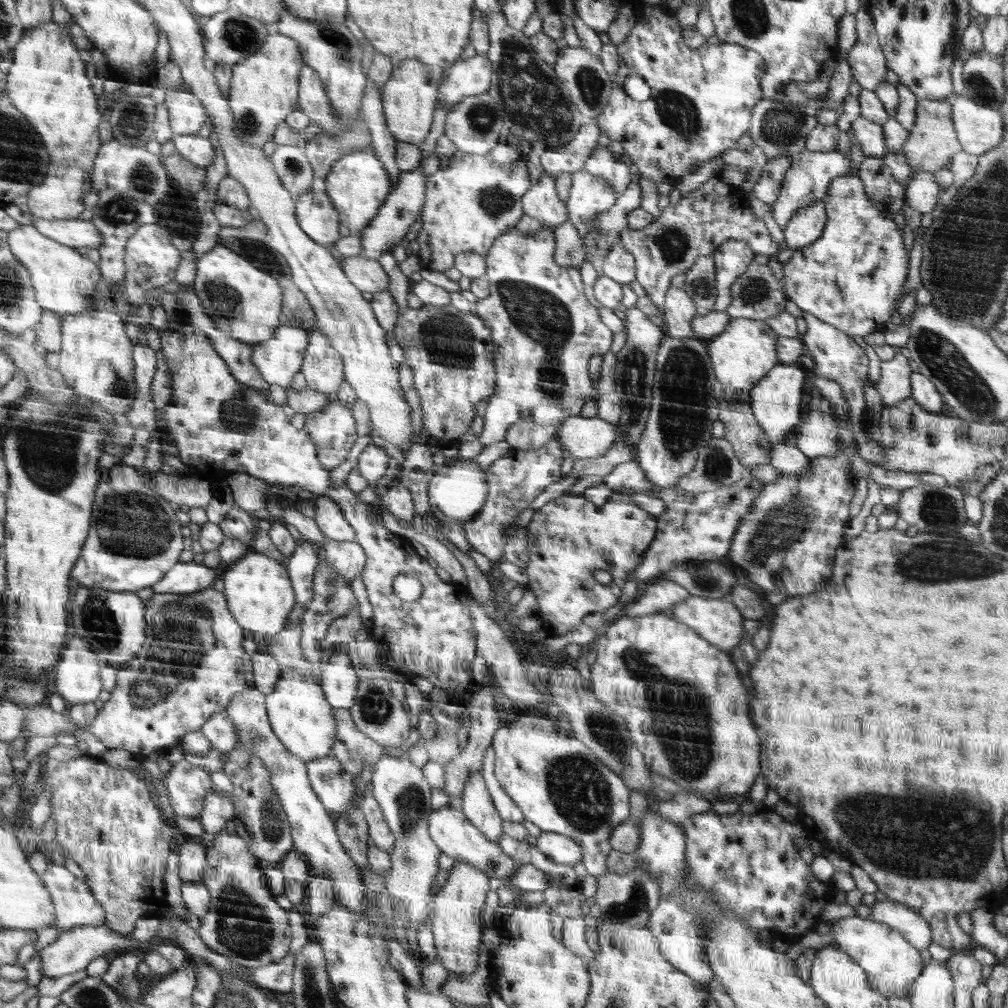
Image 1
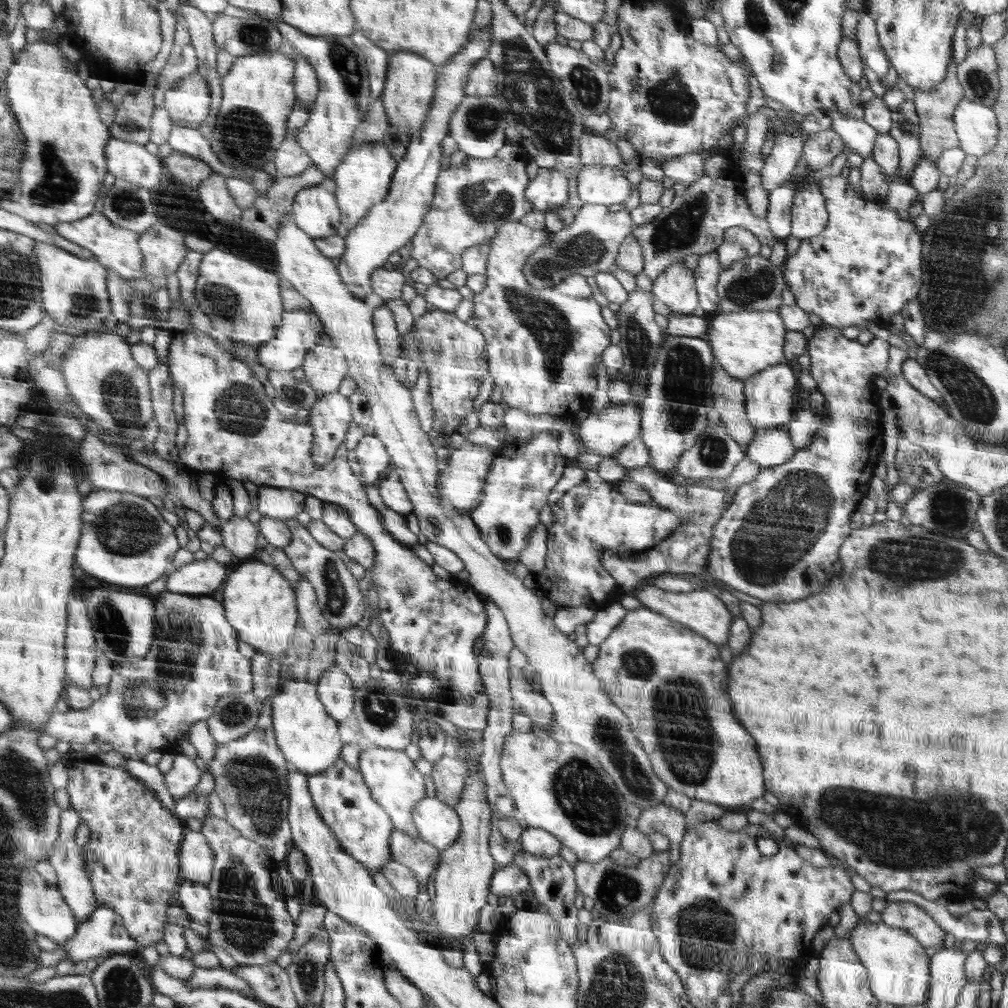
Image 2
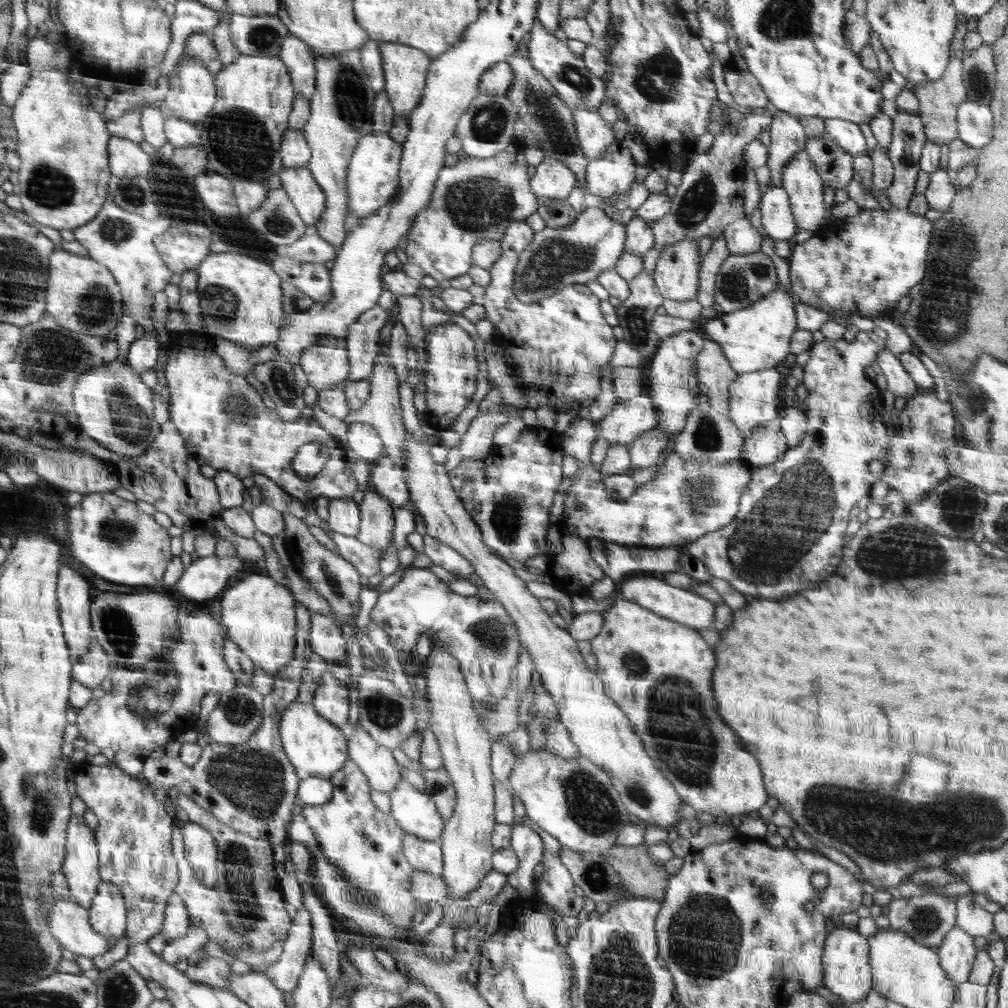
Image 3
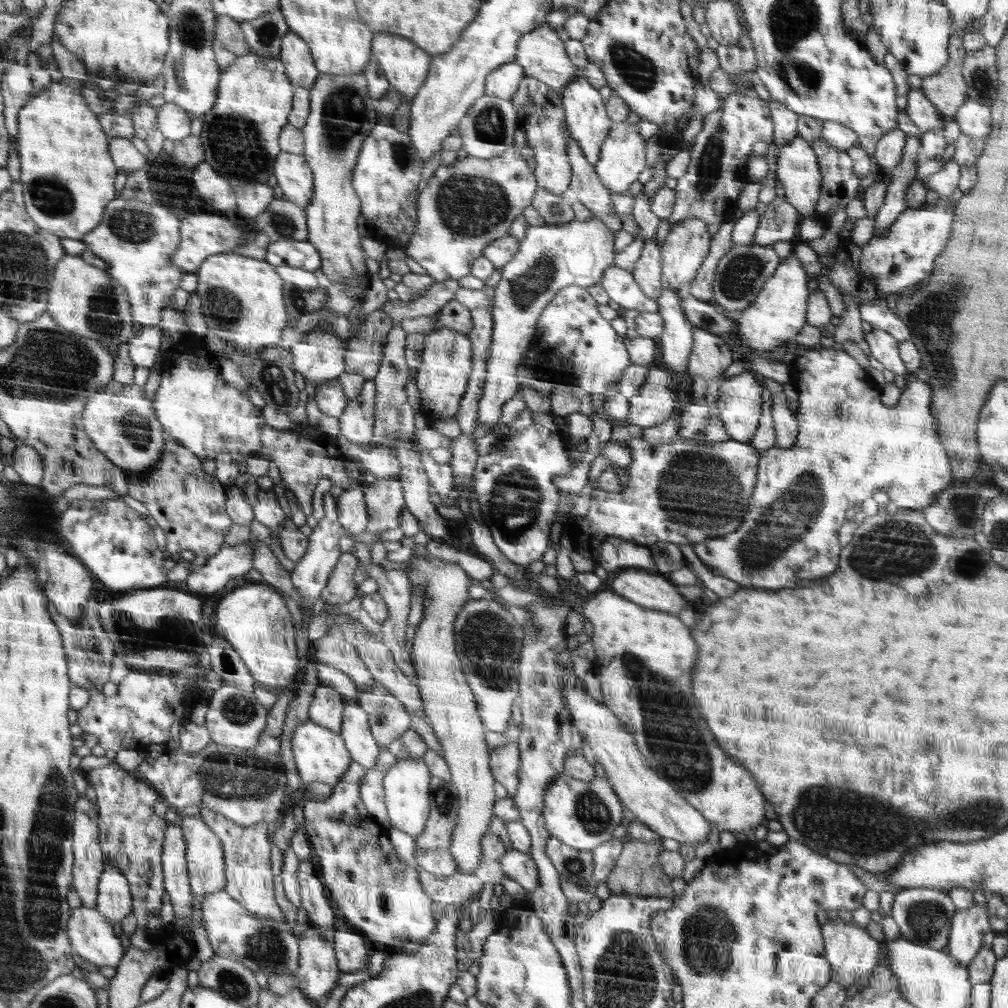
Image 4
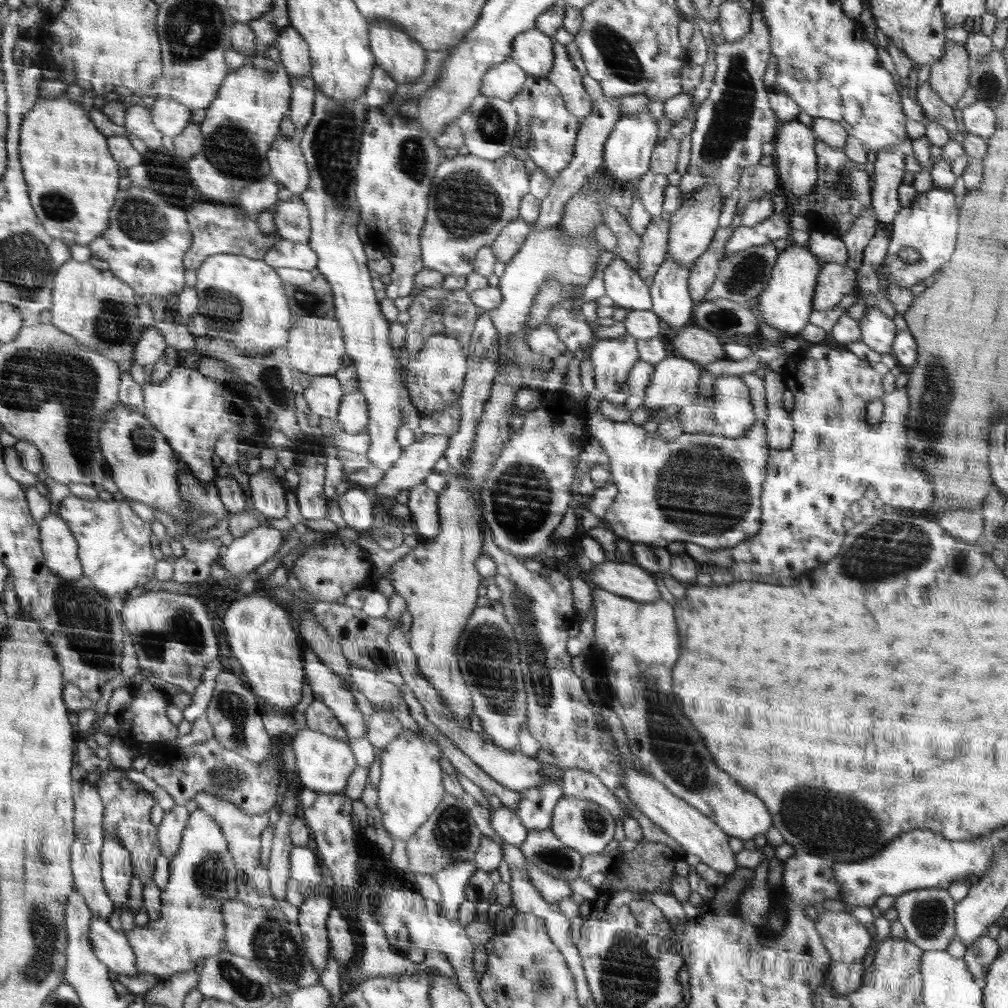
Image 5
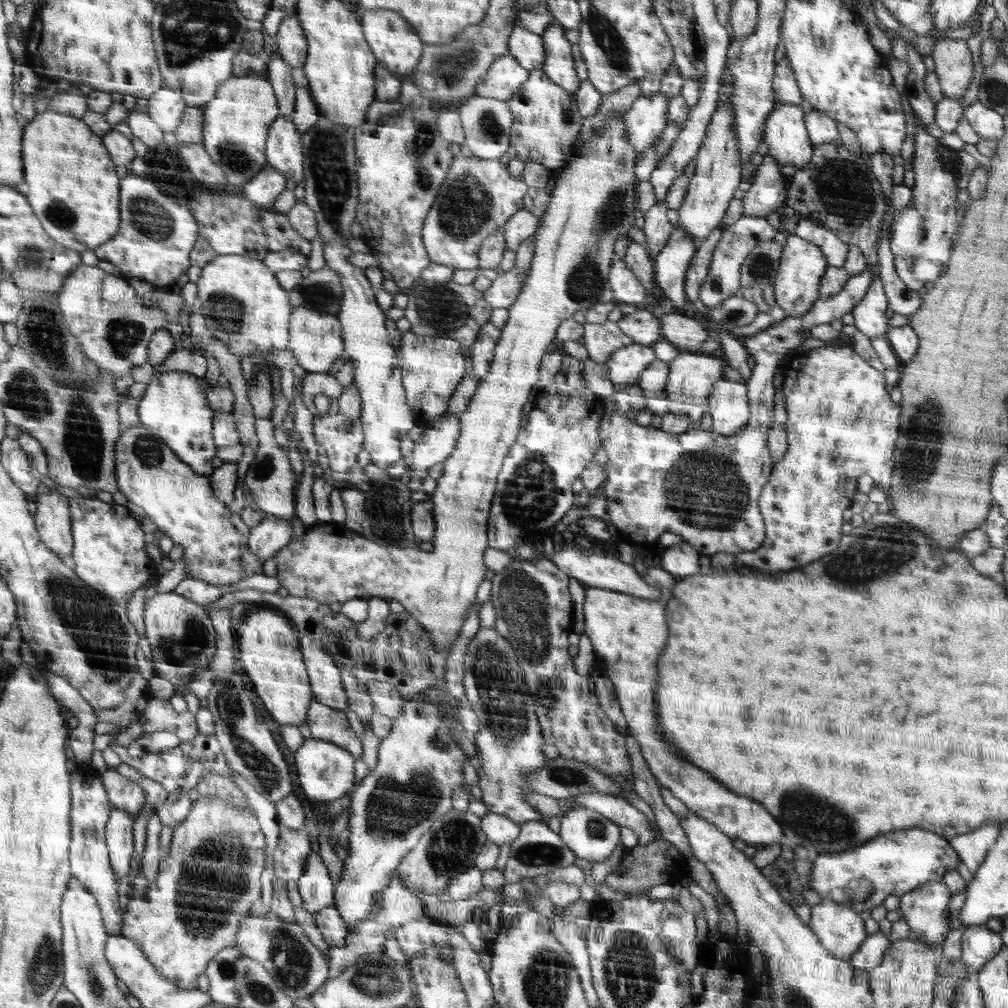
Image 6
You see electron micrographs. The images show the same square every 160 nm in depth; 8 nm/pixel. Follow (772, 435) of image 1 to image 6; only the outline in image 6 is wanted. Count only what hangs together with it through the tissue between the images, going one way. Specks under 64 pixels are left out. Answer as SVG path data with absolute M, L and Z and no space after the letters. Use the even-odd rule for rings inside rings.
M722 378L713 384L707 398L706 411L710 412L711 430L720 436L732 437L750 418L747 386Z

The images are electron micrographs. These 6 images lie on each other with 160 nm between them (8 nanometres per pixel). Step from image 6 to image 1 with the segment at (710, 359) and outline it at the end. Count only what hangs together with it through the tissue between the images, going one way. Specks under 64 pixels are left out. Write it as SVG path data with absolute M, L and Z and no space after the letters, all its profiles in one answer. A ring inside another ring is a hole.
M580 415L565 418L556 436L556 440L576 459L602 456L621 438L618 425L598 416L584 418Z

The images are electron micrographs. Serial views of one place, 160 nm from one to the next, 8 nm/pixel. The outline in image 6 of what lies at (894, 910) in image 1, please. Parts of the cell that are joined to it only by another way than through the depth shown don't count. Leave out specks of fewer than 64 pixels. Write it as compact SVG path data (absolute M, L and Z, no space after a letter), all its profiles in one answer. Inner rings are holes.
M928 881L924 885L917 886L910 892L900 897L901 918L906 920L910 926L910 935L916 936L918 940L924 940L926 946L940 946L946 938L949 928L949 900L950 889L943 881Z

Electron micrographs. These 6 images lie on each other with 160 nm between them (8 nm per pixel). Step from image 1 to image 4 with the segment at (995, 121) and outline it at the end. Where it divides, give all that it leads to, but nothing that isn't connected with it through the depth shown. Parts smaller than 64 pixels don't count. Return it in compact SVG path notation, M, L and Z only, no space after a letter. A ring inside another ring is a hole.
M967 98L964 104L958 107L955 120L964 136L984 141L991 129L991 110L989 105Z

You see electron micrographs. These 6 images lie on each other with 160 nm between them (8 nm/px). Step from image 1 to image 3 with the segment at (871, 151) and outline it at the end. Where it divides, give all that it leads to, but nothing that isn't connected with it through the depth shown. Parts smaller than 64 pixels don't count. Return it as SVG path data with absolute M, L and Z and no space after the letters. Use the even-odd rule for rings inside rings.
M825 119L825 131L853 157L868 155L866 138L858 124L842 119Z

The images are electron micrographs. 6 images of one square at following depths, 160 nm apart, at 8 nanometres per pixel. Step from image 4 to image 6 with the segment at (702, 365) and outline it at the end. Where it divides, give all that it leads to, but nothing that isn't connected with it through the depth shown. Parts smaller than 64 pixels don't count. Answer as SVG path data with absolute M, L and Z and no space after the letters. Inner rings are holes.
M682 312L663 316L663 339L675 344L682 352L700 352L702 342L708 338L708 331L696 319Z

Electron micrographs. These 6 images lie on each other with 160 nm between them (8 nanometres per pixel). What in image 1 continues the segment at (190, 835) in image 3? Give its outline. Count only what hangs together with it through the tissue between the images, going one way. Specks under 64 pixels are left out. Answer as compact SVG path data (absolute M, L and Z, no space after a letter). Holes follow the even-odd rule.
M185 838L178 849L177 857L182 882L196 883L196 880L202 880L207 865L207 854L200 844Z

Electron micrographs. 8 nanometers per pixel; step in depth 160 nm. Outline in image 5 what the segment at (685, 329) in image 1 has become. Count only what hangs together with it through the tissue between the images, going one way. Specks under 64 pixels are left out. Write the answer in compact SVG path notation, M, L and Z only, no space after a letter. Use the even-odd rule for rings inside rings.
M708 185L698 189L697 192L690 193L689 197L682 203L682 206L673 212L670 217L669 248L670 255L679 265L690 268L706 252L713 238L717 234L718 217L722 206L723 196L719 186Z

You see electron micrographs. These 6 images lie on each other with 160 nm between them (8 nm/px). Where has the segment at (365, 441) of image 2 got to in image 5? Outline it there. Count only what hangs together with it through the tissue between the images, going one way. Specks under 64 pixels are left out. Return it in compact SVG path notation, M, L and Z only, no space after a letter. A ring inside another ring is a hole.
M359 389L342 397L337 412L337 422L342 425L343 432L354 437L365 434L365 426L369 421L366 399L363 391Z

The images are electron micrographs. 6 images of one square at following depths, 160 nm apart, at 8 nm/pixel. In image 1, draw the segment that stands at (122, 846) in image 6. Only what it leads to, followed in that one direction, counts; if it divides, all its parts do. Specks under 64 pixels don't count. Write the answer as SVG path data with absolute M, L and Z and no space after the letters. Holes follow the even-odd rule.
M108 923L105 925L88 925L76 927L65 931L59 931L59 934L52 942L42 949L41 955L41 974L42 978L56 979L64 975L83 971L88 967L92 960L108 957L111 952L119 950L136 949L138 946L130 935L115 933Z

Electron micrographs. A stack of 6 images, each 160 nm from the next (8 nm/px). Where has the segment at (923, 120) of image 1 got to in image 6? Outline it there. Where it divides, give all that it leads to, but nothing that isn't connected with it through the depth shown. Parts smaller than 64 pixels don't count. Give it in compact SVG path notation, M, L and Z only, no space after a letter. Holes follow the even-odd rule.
M944 38L936 42L932 58L944 97L960 99L973 80L971 52L964 40Z

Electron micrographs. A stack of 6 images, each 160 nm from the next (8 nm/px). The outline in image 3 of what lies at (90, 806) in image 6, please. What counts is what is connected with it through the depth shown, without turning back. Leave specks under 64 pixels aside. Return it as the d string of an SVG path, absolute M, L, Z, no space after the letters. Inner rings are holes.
M74 815L69 824L68 852L61 866L62 874L67 878L70 889L69 899L89 909L93 898L97 896L101 884L100 851L97 847L95 831L90 829L84 817Z

